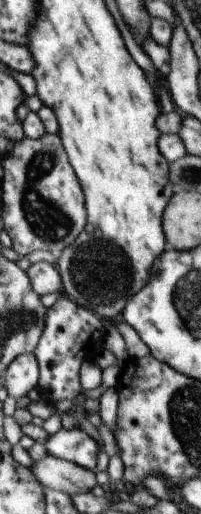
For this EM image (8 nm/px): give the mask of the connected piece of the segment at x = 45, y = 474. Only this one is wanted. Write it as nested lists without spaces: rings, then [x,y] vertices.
[[[49,455],[42,461],[35,461],[31,472],[46,489],[58,490],[68,495],[90,493],[98,485],[96,473],[56,456]]]

